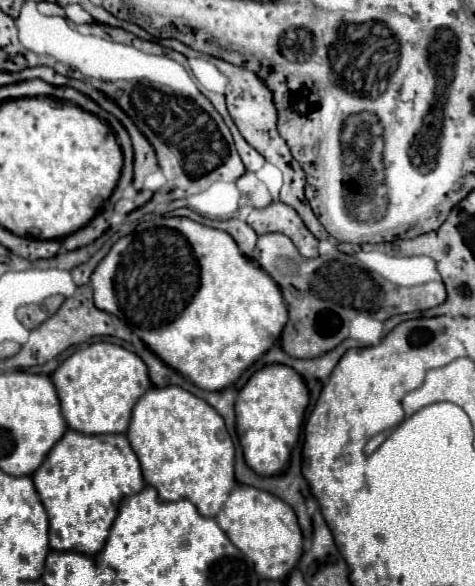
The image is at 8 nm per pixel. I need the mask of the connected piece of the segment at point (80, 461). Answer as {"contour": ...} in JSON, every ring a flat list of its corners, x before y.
{"contour":[[67,430,53,446,33,474,33,482,49,516,51,548,61,552,75,550,89,556,103,548,121,500,145,488,139,458,125,434,87,436,75,430]]}

